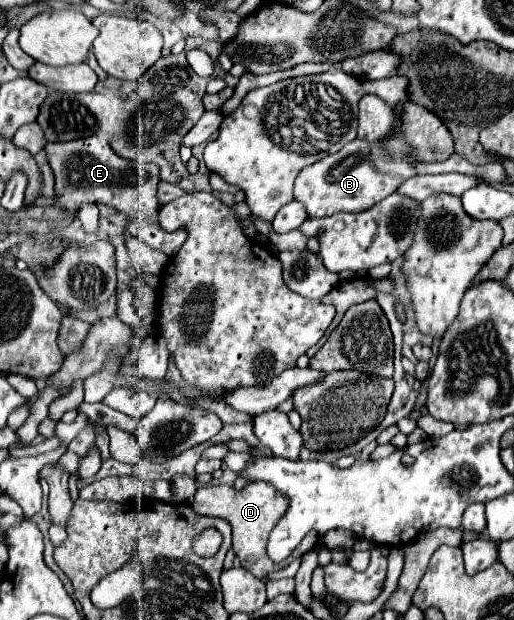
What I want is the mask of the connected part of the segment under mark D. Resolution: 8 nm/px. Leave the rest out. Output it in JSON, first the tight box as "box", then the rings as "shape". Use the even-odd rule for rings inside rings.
{"box":[191,482,317,580],"shape":[[[251,482],[241,490],[235,490],[231,484],[213,484],[213,486],[207,486],[205,492],[197,490],[197,494],[191,502],[191,508],[199,516],[223,518],[231,524],[231,530],[233,530],[233,546],[231,548],[233,548],[233,552],[241,560],[241,566],[247,568],[253,576],[257,576],[261,580],[265,578],[267,572],[287,568],[295,558],[301,558],[303,554],[307,554],[309,550],[313,550],[317,546],[317,532],[309,532],[309,536],[305,536],[305,540],[301,540],[301,544],[291,552],[291,556],[285,562],[269,560],[269,556],[267,556],[269,532],[273,530],[273,526],[277,524],[277,520],[283,516],[285,508],[287,508],[285,496],[281,496],[271,484]]]}

